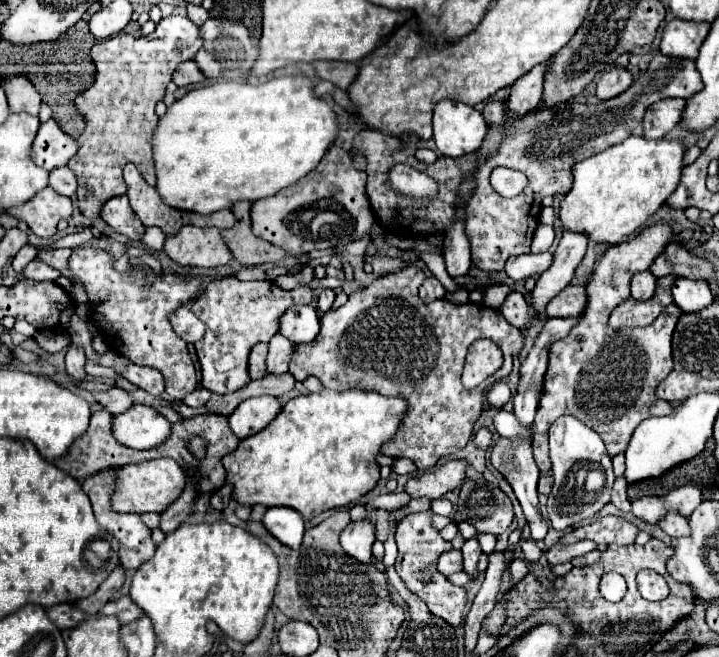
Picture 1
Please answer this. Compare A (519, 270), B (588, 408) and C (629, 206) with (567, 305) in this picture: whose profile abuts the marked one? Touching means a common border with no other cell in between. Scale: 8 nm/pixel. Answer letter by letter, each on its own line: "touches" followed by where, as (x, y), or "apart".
A: apart
B: touches (586, 302)
C: apart

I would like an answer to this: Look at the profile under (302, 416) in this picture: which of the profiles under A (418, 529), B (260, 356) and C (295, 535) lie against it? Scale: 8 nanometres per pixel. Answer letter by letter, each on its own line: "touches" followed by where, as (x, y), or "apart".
A: apart
B: apart
C: touches (289, 506)

